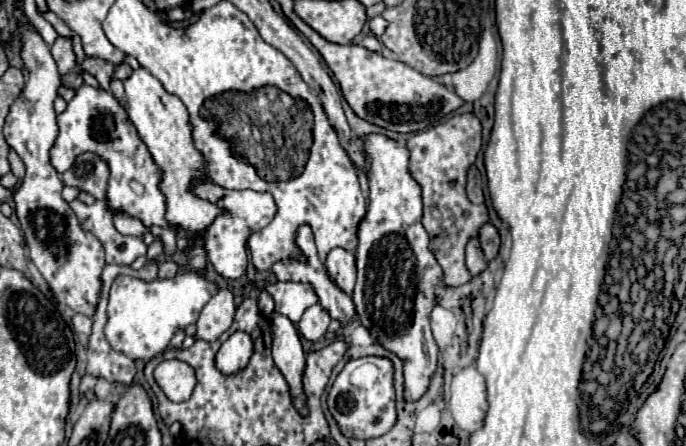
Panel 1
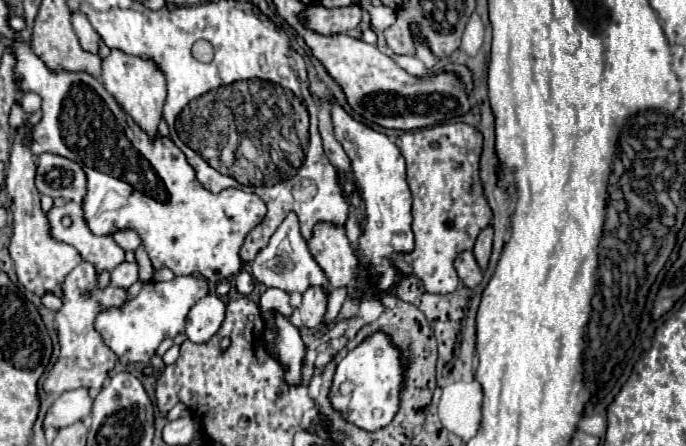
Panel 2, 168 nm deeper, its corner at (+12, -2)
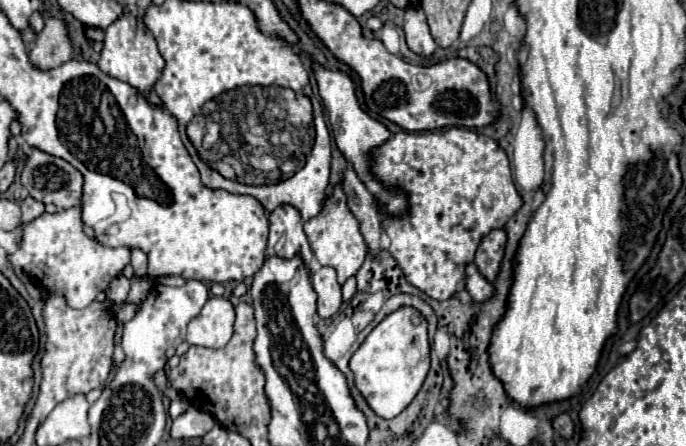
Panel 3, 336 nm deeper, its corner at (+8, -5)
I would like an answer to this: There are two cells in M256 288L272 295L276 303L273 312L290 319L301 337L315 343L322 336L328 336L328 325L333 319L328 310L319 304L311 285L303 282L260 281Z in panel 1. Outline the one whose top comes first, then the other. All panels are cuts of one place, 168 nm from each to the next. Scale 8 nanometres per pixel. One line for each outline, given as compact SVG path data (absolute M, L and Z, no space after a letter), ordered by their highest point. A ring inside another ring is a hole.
M260 281L256 288L269 292L276 303L273 312L286 316L295 325L302 319L305 310L319 303L316 292L308 283Z
M317 303L304 311L302 319L297 322L297 331L301 337L315 343L322 336L328 336L328 325L332 320L328 310Z

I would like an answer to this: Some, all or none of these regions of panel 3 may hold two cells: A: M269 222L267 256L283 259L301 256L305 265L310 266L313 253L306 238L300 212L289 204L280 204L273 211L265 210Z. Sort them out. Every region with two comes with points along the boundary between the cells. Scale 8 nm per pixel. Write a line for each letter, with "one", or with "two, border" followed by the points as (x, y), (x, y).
A: one

